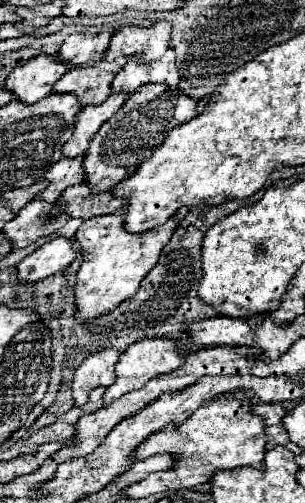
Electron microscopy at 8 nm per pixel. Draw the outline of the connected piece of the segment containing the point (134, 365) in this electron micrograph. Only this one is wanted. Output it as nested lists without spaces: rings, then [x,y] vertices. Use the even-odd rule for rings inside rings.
[[[144,338],[140,342],[134,342],[132,346],[128,346],[122,354],[120,354],[120,360],[116,364],[116,382],[106,388],[104,392],[104,406],[108,406],[110,402],[118,400],[122,394],[130,392],[130,390],[138,390],[142,388],[152,376],[158,376],[158,374],[168,374],[172,370],[176,370],[178,366],[184,364],[184,356],[180,356],[176,352],[176,342],[168,340],[168,338]]]

